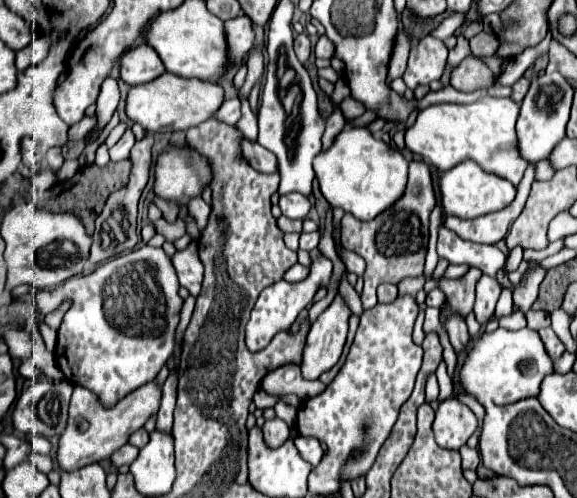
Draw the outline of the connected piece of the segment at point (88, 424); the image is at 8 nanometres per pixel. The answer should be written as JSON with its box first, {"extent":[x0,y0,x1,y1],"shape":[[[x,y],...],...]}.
{"extent":[57,381,161,471],"shape":[[[155,381],[135,389],[133,393],[129,393],[125,399],[115,403],[113,407],[105,407],[103,403],[99,403],[93,391],[85,387],[75,387],[71,405],[69,405],[69,423],[57,447],[59,471],[75,471],[89,463],[99,463],[103,459],[109,459],[111,453],[115,453],[127,443],[131,433],[141,429],[145,421],[153,413],[157,413],[159,401],[161,401],[161,387]]]}

